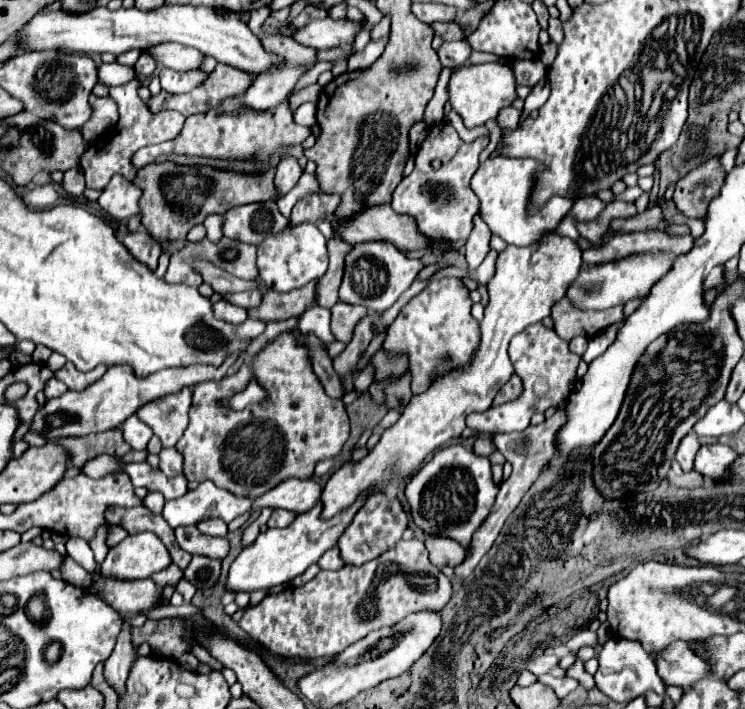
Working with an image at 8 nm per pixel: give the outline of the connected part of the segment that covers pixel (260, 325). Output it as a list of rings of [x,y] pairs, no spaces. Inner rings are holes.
[[[248,318],[248,322],[238,324],[236,330],[240,330],[240,336],[242,338],[257,338],[264,332],[265,328],[266,324],[264,322]]]

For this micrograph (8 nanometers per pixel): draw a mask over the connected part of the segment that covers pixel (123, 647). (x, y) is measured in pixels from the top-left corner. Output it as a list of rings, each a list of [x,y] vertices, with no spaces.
[[[124,624],[122,632],[118,636],[116,648],[104,664],[104,678],[116,692],[124,692],[124,682],[128,678],[128,672],[130,672],[134,658],[136,658],[136,652],[134,652],[132,642],[130,642],[130,626]]]

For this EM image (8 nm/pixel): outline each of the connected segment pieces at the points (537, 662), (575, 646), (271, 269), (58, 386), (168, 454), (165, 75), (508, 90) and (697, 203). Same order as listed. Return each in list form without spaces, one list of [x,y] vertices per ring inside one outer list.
[[[542,654],[542,656],[538,656],[538,658],[534,658],[530,664],[528,664],[528,670],[532,672],[532,674],[536,674],[536,676],[542,676],[542,674],[548,674],[552,668],[556,668],[558,666],[558,656],[546,656],[546,654]]]
[[[582,630],[582,632],[578,632],[574,638],[571,638],[566,645],[574,651],[578,651],[582,646],[592,646],[592,648],[594,648],[594,646],[598,646],[598,638],[596,638],[596,632]]]
[[[304,222],[300,226],[290,226],[282,234],[268,236],[258,246],[258,272],[260,280],[266,288],[276,292],[290,292],[294,288],[302,288],[312,280],[318,280],[328,268],[328,246],[326,238],[318,230],[316,224]]]
[[[50,378],[50,380],[46,382],[44,394],[46,394],[46,398],[58,398],[58,396],[62,396],[66,390],[68,390],[68,386],[66,386],[64,382],[60,382],[58,378]]]
[[[164,448],[160,452],[160,470],[166,476],[178,476],[184,470],[184,456],[176,448]]]
[[[162,68],[162,72],[160,72],[160,84],[170,94],[184,94],[184,92],[192,90],[194,86],[198,86],[204,78],[206,78],[206,74],[202,70],[176,72],[176,70]]]
[[[466,64],[452,72],[448,82],[448,100],[452,108],[462,116],[468,128],[482,126],[486,120],[496,118],[498,110],[510,106],[516,100],[514,74],[506,64]]]
[[[718,158],[692,170],[676,184],[674,202],[678,210],[690,218],[702,218],[706,214],[708,202],[712,200],[712,196],[718,194],[720,186],[724,184],[724,178],[726,174]]]

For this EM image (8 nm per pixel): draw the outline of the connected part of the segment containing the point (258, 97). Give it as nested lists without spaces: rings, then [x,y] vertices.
[[[264,8],[254,10],[254,12],[252,12],[252,18],[250,18],[250,22],[248,22],[248,26],[250,26],[250,30],[262,40],[262,46],[268,46],[268,52],[272,52],[272,54],[276,54],[276,56],[282,58],[282,64],[280,64],[280,68],[274,68],[274,70],[268,70],[268,72],[264,72],[264,74],[258,74],[258,76],[254,78],[254,82],[252,82],[252,86],[246,90],[244,102],[246,102],[248,106],[252,106],[252,108],[258,108],[258,110],[266,110],[266,108],[278,106],[278,104],[290,94],[290,90],[294,88],[294,84],[298,82],[298,78],[300,78],[302,74],[306,74],[306,72],[316,64],[316,56],[318,56],[316,48],[304,46],[304,44],[296,42],[294,38],[262,36],[262,34],[260,34],[260,26],[262,26],[262,22],[266,20],[268,12],[270,12],[268,8],[266,8],[266,10],[264,10]]]

